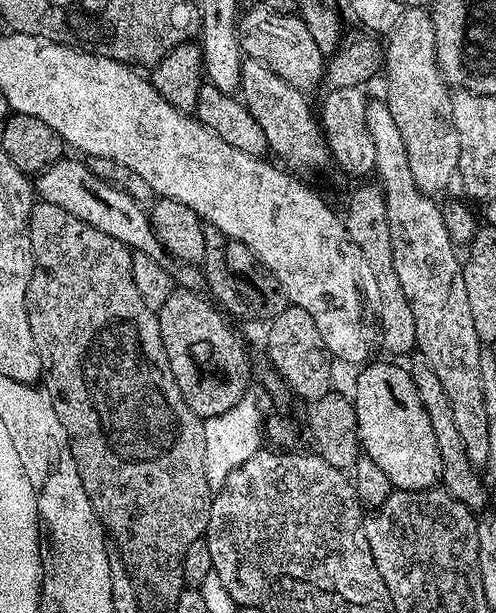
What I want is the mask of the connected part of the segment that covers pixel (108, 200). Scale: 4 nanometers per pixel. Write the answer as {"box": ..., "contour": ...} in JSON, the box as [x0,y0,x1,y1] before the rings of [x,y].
{"box":[34,158,174,269],"contour":[[[62,158],[57,164],[39,173],[34,180],[34,188],[40,200],[50,202],[54,206],[62,206],[74,218],[82,218],[90,226],[102,230],[102,234],[110,234],[110,238],[118,238],[132,252],[145,252],[158,262],[158,266],[166,269],[173,267],[174,261],[162,246],[162,242],[156,237],[152,229],[152,218],[147,211],[142,209],[141,201],[135,200],[130,193],[125,192],[122,187],[109,182],[102,175],[95,176],[86,165],[85,161],[68,160]]]}

